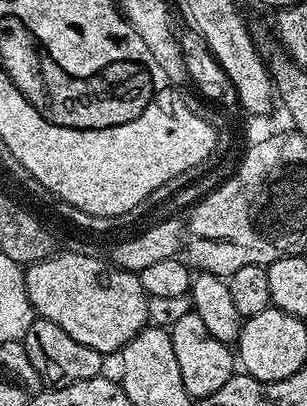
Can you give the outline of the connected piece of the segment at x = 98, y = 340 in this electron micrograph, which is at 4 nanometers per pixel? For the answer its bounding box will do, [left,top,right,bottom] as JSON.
[25,251,148,357]

